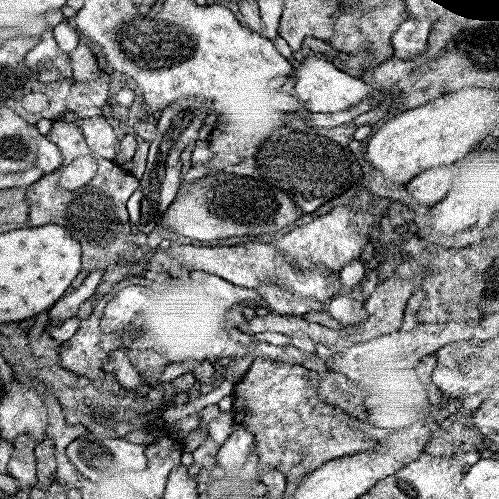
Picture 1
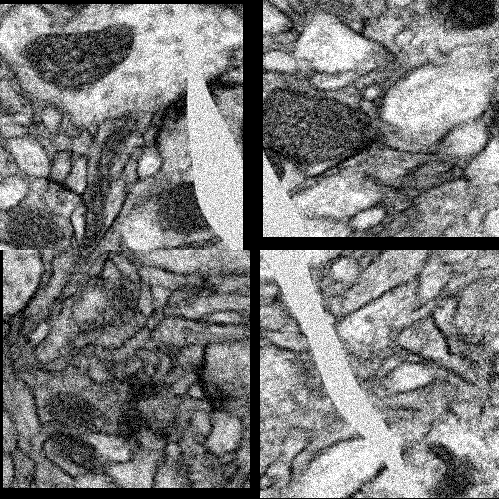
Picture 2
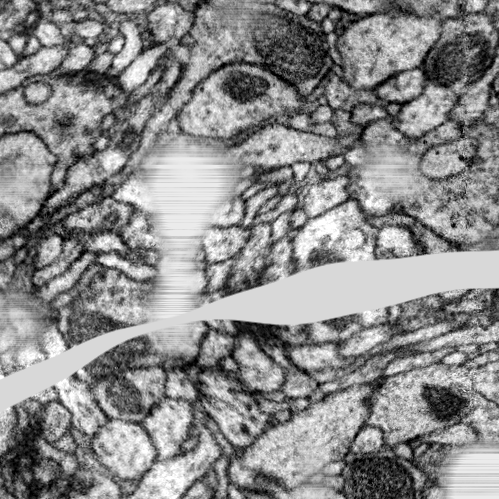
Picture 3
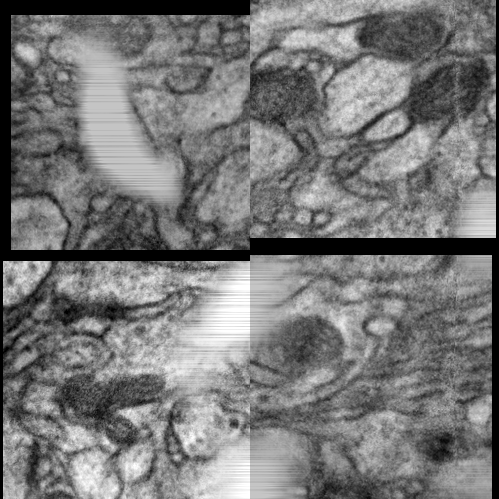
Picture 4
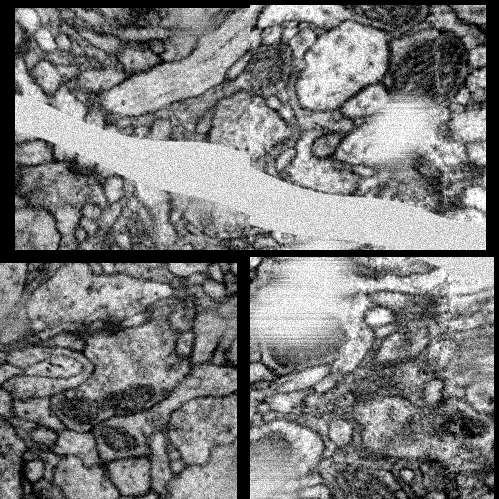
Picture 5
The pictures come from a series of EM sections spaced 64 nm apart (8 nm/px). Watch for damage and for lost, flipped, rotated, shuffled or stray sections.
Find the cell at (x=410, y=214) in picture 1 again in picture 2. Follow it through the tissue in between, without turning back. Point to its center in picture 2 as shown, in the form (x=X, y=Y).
(x=430, y=170)

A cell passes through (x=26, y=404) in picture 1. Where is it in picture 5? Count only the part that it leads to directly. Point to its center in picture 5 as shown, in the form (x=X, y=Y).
(x=43, y=436)

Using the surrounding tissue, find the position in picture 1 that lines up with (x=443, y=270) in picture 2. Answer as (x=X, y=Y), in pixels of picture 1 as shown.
(x=418, y=329)

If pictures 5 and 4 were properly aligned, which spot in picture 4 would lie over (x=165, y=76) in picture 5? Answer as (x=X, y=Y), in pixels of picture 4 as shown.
(x=174, y=108)

